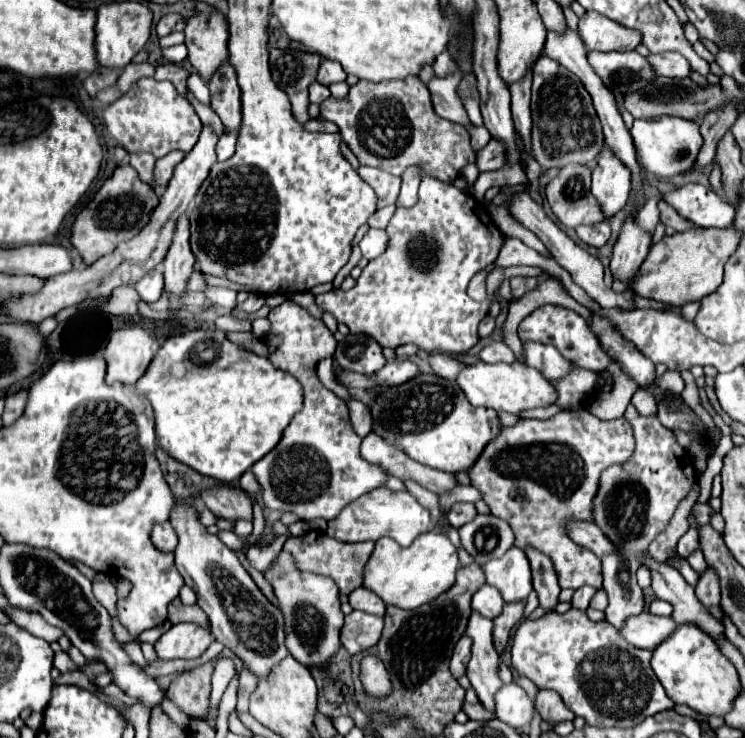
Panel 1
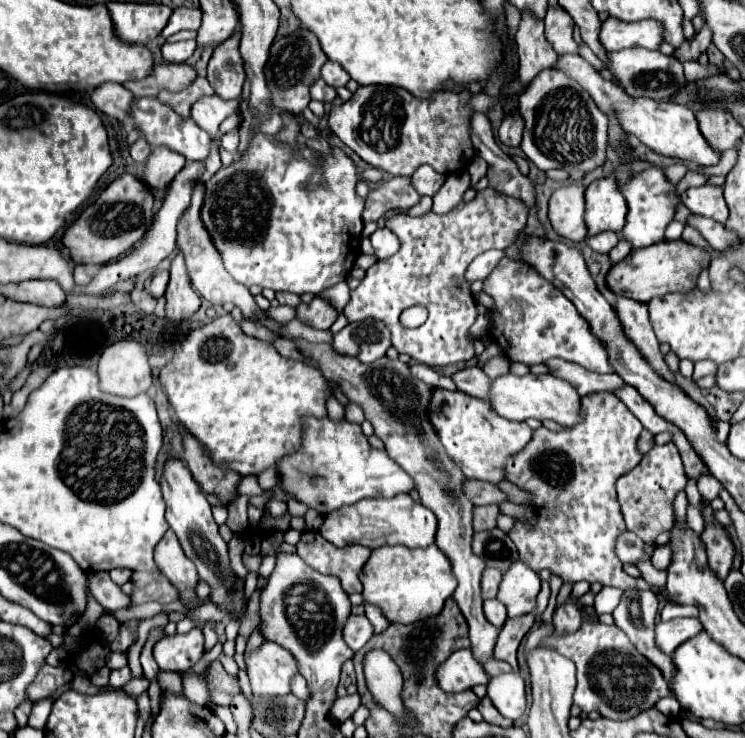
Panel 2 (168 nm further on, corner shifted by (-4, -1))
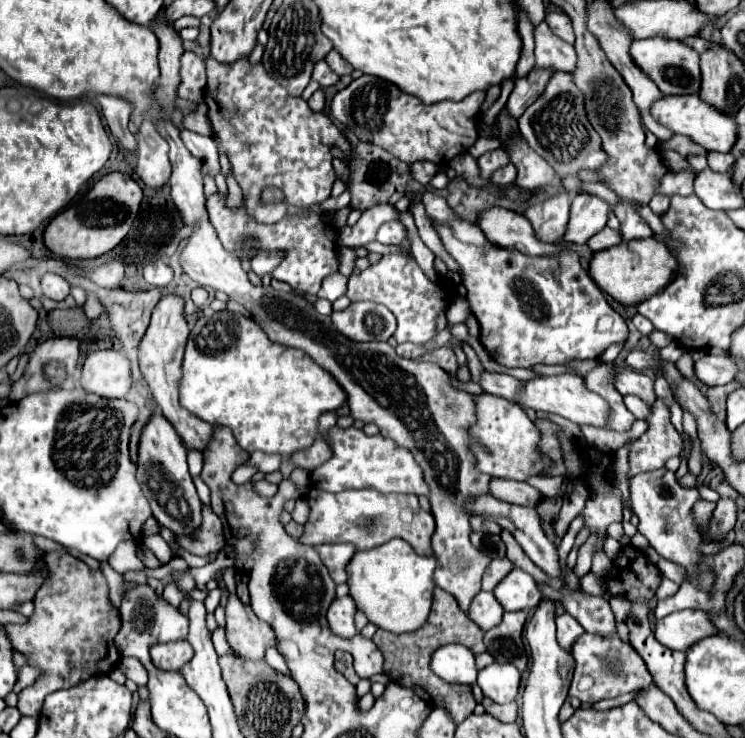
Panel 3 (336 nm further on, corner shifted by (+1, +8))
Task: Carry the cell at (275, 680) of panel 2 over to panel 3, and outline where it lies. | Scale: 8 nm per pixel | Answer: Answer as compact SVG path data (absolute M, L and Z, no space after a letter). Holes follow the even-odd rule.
M235 593L227 599L225 621L227 643L243 659L261 661L265 657L265 649L275 645L273 629L253 613L251 605L243 605Z

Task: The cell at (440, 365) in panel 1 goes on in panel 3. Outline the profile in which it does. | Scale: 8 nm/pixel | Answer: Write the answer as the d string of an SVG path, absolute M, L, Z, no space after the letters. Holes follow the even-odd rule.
M485 371L479 385L485 389L485 393L491 393L491 395L499 395L499 397L505 397L505 399L511 399L515 397L515 391L519 391L519 387L523 387L523 381L521 379L515 379L511 375L503 375L503 373L489 373Z

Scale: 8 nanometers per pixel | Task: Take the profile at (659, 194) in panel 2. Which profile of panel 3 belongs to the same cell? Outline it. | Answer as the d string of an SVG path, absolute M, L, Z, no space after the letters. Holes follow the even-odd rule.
M683 169L683 171L669 171L661 181L655 193L663 193L667 197L671 195L693 195L693 179L695 171Z

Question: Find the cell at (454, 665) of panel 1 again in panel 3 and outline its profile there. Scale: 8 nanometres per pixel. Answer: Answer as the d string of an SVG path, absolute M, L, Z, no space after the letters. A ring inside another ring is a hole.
M443 645L433 653L431 669L447 683L473 685L477 679L475 655L463 645Z

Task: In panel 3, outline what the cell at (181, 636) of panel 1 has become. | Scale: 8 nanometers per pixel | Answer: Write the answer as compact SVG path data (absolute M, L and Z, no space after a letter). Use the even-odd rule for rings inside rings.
M173 641L151 647L151 661L157 669L163 671L179 671L179 667L189 663L191 657L193 647L189 645L189 641Z

